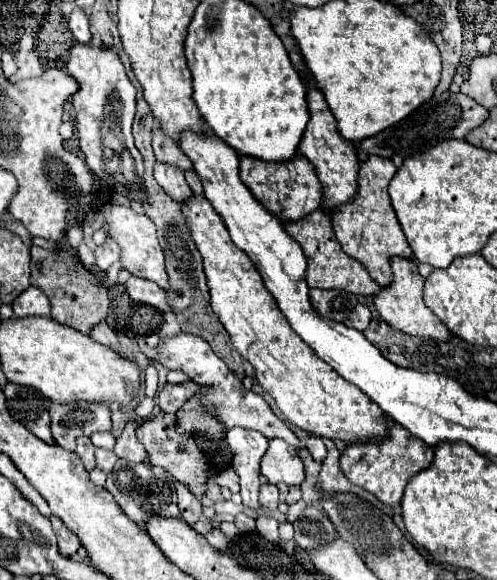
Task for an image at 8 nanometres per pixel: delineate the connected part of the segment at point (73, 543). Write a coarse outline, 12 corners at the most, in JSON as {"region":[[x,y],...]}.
{"region":[[50,516],[58,548],[70,558],[80,540],[58,518]]}

